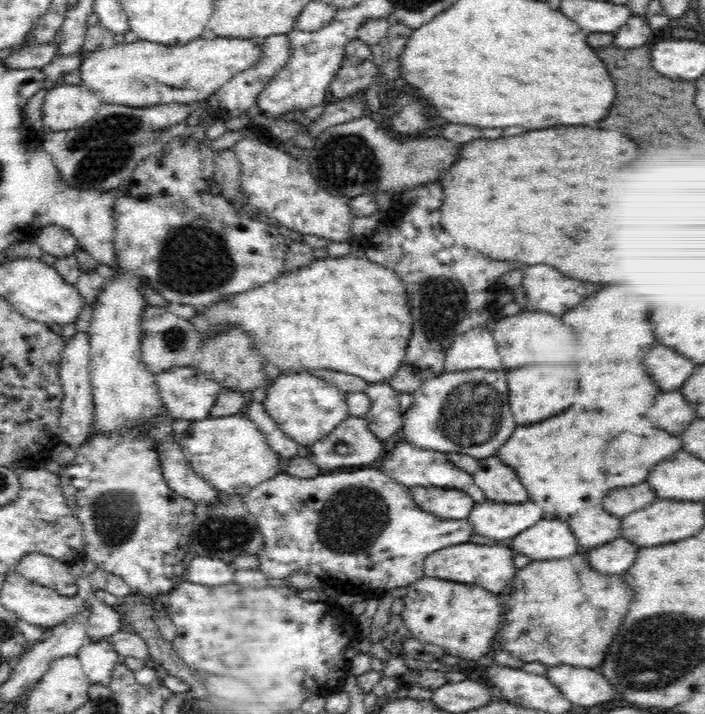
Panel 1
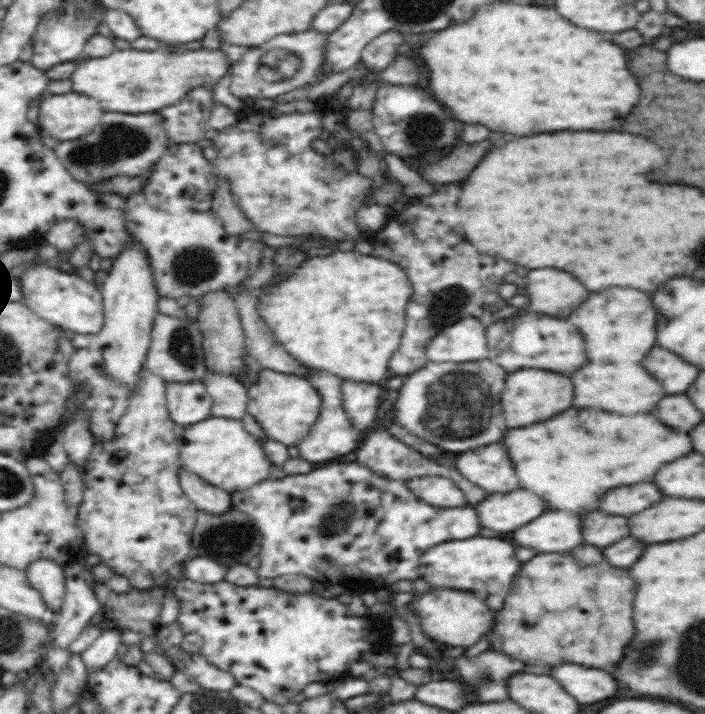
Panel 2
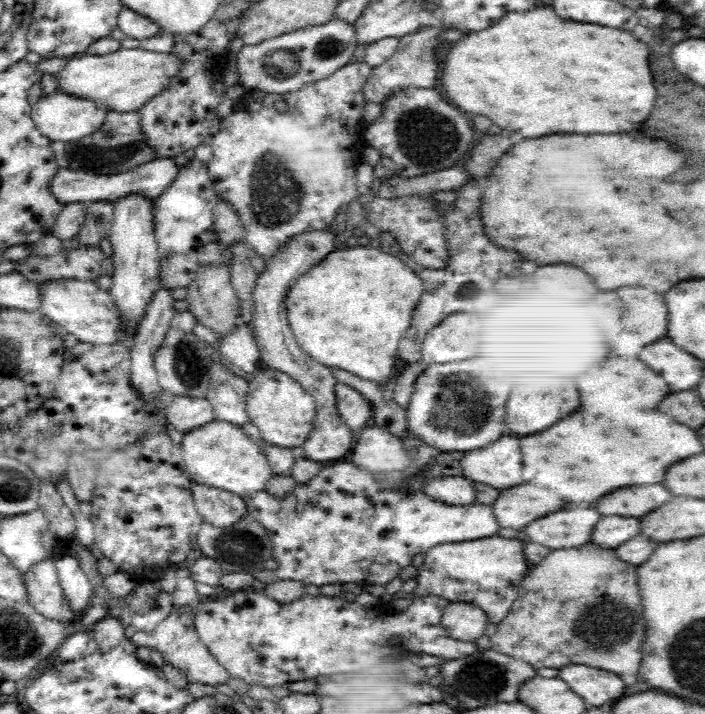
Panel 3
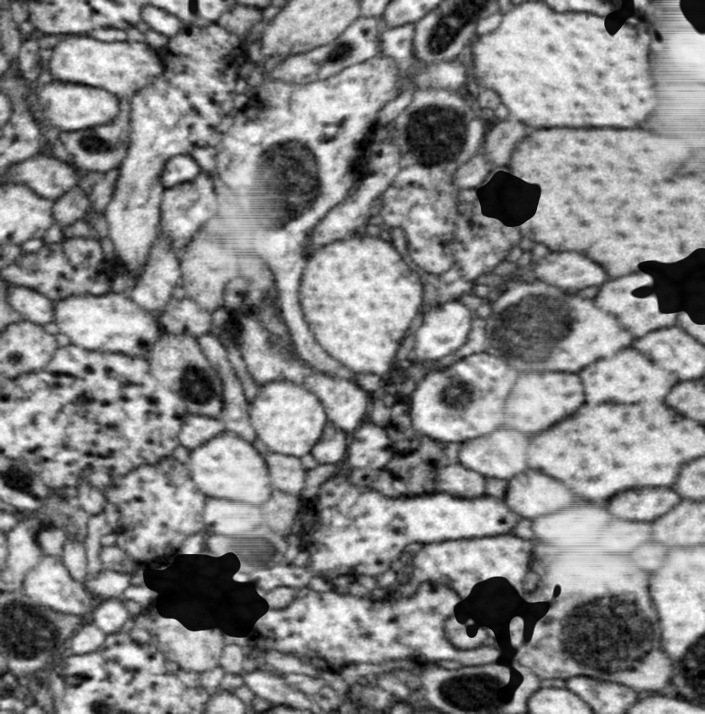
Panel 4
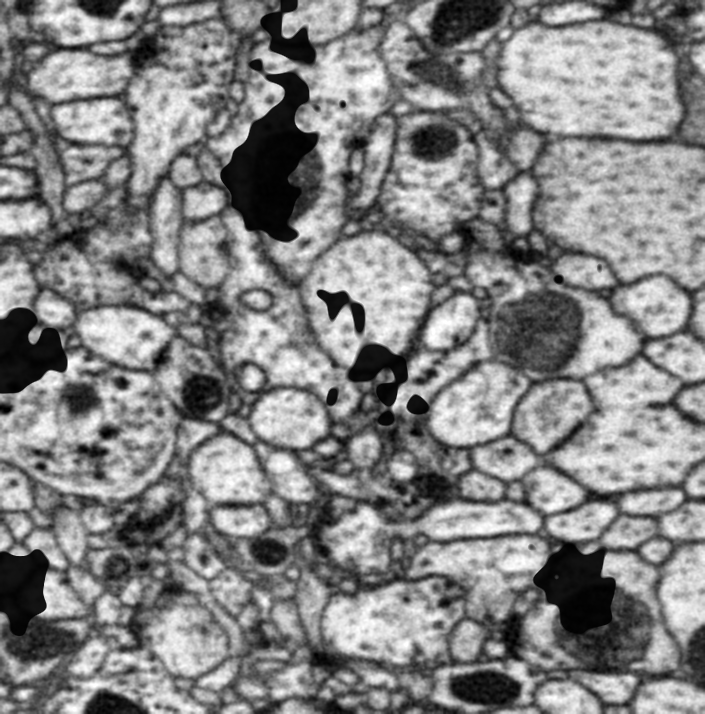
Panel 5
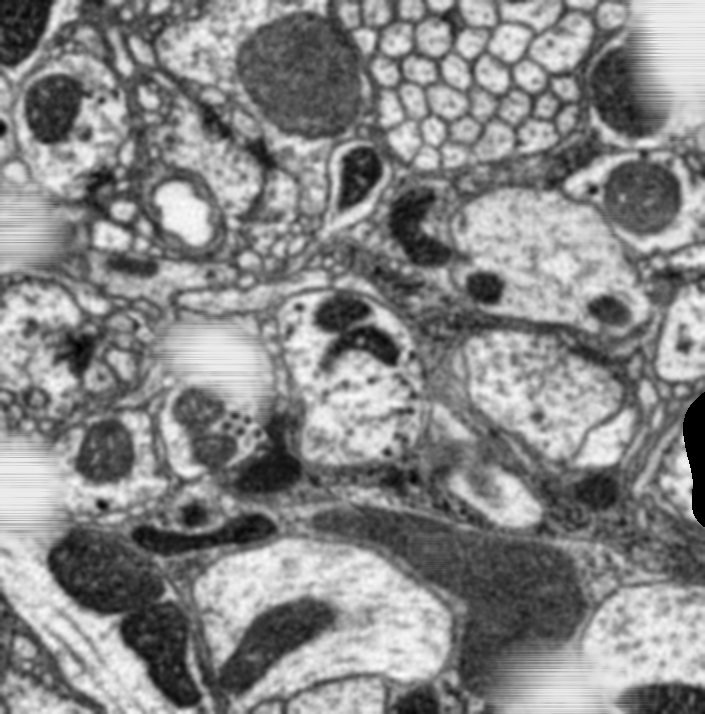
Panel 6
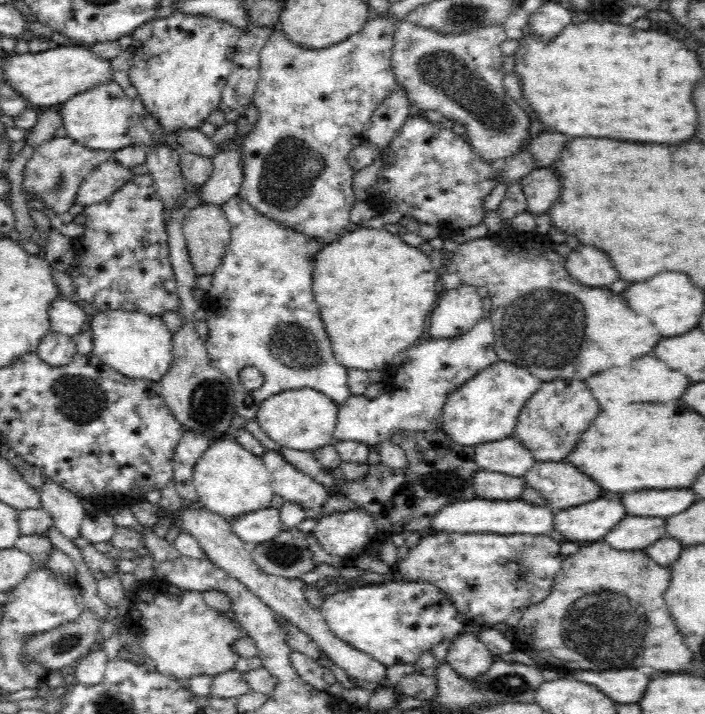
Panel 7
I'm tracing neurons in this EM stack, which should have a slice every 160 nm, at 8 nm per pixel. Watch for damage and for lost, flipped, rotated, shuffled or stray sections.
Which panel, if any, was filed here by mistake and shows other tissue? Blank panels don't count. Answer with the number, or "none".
6

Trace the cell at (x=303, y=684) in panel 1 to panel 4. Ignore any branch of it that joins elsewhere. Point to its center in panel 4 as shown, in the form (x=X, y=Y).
(x=330, y=629)

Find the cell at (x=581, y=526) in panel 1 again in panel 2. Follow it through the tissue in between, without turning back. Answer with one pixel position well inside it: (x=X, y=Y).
(x=599, y=530)

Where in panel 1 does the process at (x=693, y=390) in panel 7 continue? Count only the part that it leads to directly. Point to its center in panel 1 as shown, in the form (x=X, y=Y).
(x=668, y=411)

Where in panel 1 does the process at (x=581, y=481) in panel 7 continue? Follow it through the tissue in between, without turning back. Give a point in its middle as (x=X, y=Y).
(x=500, y=523)

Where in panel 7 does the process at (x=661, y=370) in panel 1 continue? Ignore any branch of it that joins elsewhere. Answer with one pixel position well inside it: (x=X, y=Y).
(x=695, y=354)

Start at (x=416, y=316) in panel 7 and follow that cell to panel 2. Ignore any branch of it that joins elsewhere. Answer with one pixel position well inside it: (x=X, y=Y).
(x=343, y=313)

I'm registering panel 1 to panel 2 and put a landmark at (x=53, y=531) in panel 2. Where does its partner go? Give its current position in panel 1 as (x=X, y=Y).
(x=52, y=532)

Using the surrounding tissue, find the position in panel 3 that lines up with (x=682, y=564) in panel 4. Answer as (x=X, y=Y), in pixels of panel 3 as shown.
(x=679, y=557)

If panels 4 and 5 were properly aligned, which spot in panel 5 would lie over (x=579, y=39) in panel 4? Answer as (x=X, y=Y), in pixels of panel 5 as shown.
(x=588, y=49)

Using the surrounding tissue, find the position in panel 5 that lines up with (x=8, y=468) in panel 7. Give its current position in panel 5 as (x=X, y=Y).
(x=8, y=468)

